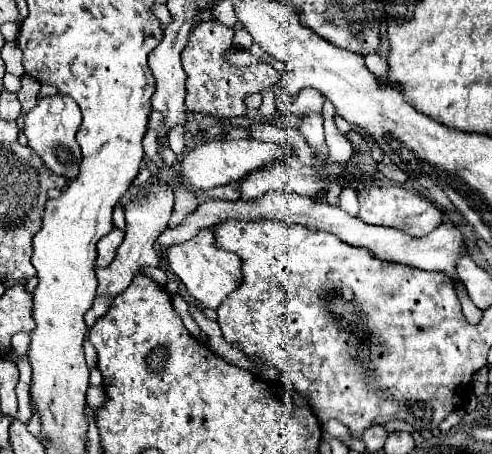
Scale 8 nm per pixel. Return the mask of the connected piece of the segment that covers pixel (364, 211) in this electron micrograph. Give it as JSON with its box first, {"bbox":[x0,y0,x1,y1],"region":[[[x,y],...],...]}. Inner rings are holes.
{"bbox":[357,186,443,238],"region":[[[369,186],[359,190],[357,198],[359,198],[359,214],[357,214],[359,220],[363,220],[365,224],[399,228],[413,238],[421,238],[429,234],[443,220],[443,214],[433,202],[429,202],[425,196],[417,194],[415,190],[407,190],[403,186]]]}

